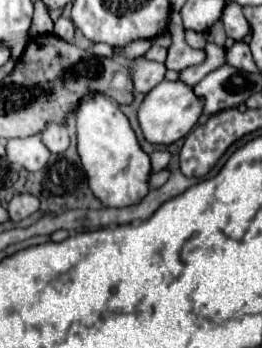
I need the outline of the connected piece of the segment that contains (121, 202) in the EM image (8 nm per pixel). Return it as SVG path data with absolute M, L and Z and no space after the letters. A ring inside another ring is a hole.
M91 93L77 107L77 149L93 195L105 207L129 207L139 203L149 191L149 155L137 143L129 119L115 101L103 93Z

